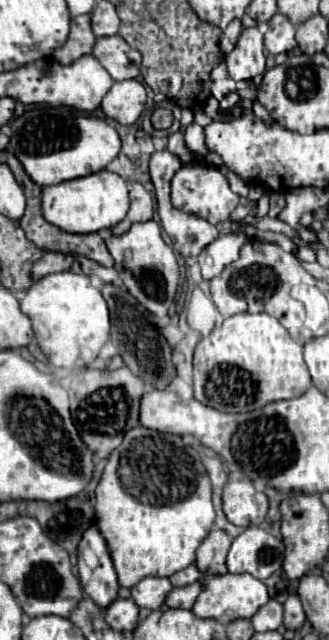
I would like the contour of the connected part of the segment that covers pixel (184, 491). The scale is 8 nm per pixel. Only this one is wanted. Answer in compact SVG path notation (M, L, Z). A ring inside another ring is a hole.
M131 428L121 446L115 448L105 464L101 480L97 484L97 526L105 536L111 552L119 584L131 588L145 576L171 576L181 568L195 562L195 550L209 534L215 522L215 508L211 502L211 480L199 458L199 452L187 444L181 444L179 436L167 434L165 438L149 428Z

